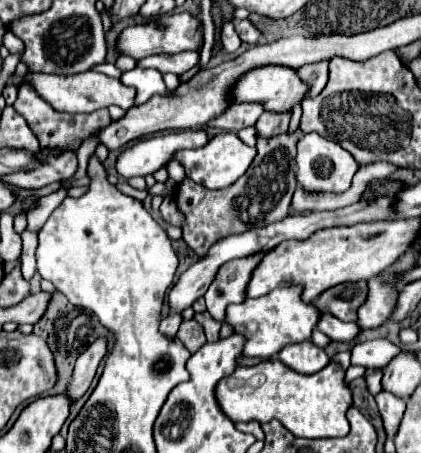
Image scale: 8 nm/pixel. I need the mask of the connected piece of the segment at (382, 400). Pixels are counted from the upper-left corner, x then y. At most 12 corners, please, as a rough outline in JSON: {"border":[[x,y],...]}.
{"border":[[389,391],[377,397],[387,437],[397,433],[405,401]]}

